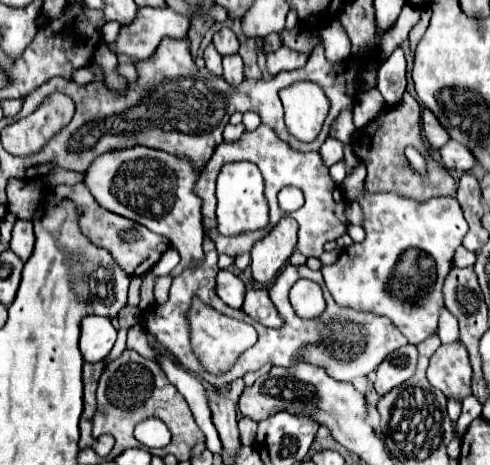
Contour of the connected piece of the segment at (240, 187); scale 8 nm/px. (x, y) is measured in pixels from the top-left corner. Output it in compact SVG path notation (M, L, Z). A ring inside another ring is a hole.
M231 162L221 168L217 178L217 230L261 230L269 222L265 182L259 168L251 162Z

